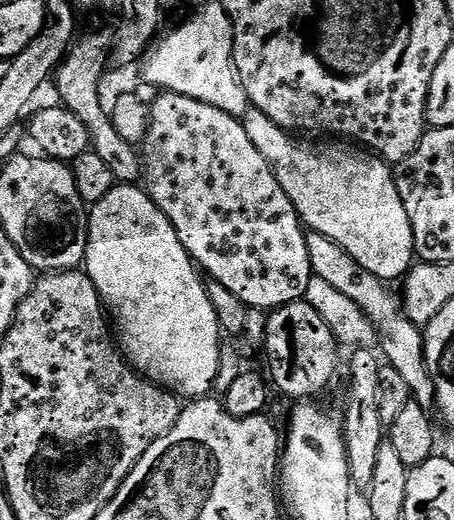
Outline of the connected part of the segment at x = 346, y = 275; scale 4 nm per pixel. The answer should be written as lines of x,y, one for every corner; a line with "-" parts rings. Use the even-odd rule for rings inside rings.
308,231
306,234
306,245
310,253
310,265
313,276
327,284
333,289
338,289
342,295
354,301
358,308
364,313
370,322
376,327
379,335
379,350
384,350
383,358
387,366
398,369
398,373
406,385
410,385
412,397
415,402
421,403
429,409
436,407
436,390
434,389
434,377
430,377
430,369
426,365
424,356
424,332
414,321
405,315
402,299
399,294
391,291
389,284
383,279
374,277
370,269
362,269
342,245
330,241
317,231

